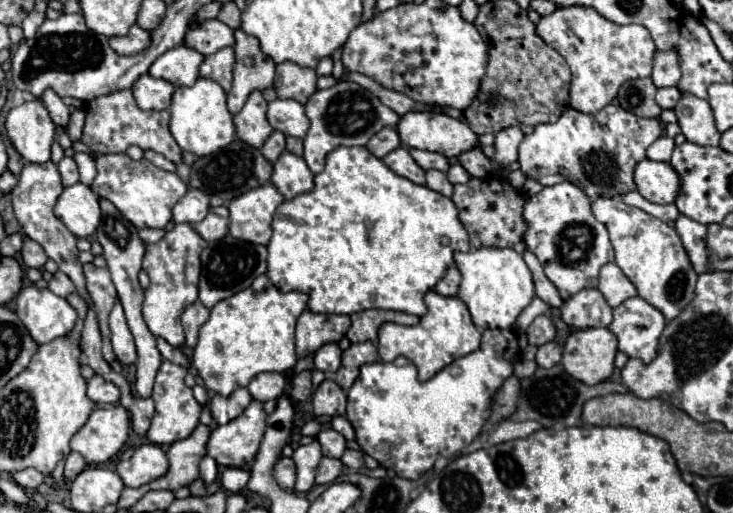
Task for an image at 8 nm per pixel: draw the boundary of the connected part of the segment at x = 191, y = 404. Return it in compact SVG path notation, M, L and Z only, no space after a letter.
M164 361L158 375L156 375L156 383L154 383L154 393L152 393L152 399L156 403L156 415L152 417L152 425L150 429L146 431L146 437L150 443L156 443L156 445L170 445L174 441L180 441L180 439L186 439L194 427L198 425L198 419L200 419L200 403L194 399L192 395L192 389L188 389L184 385L184 377L186 377L188 369L180 367L180 365L174 365L170 361Z

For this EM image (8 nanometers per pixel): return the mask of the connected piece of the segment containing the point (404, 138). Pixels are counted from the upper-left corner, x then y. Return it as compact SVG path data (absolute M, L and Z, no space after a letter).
M406 113L404 117L400 117L396 131L400 135L402 145L424 149L424 151L434 151L434 153L440 153L448 159L458 157L460 153L470 151L474 147L482 147L482 151L488 158L492 158L494 155L494 147L480 143L480 137L466 123L452 119L448 115L442 115L442 113Z

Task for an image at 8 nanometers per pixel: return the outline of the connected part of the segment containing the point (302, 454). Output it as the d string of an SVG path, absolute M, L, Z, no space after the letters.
M314 439L310 445L302 445L294 451L292 455L294 463L296 463L296 491L310 491L314 485L314 475L316 475L316 467L322 459L322 451L320 451L320 443L318 439Z

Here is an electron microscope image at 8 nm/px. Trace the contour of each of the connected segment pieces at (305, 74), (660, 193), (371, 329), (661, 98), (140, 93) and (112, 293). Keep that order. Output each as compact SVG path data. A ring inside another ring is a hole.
M280 63L276 65L276 79L274 89L278 93L278 99L294 99L302 105L314 95L316 89L316 69L306 69L296 63Z
M644 159L634 167L638 193L652 203L674 203L680 191L680 177L668 163Z
M366 309L360 313L352 313L350 315L352 325L346 333L346 337L352 343L360 343L360 341L371 341L376 344L378 336L378 327L386 321L392 323L400 323L400 325L416 325L420 321L420 317L416 315L408 315L402 311L384 311L384 309Z
M664 87L664 89L658 89L658 95L656 95L656 103L662 107L662 109L672 109L680 99L680 91L678 87Z
M142 75L134 83L134 99L140 109L152 111L152 109L168 109L170 99L174 93L174 85L164 79L154 79L150 75Z
M92 263L84 265L84 277L86 277L86 289L90 295L90 301L94 305L98 327L102 333L102 357L104 361L114 361L116 355L110 345L110 329L108 329L108 315L116 303L116 287L112 283L110 271L106 267L96 267Z

